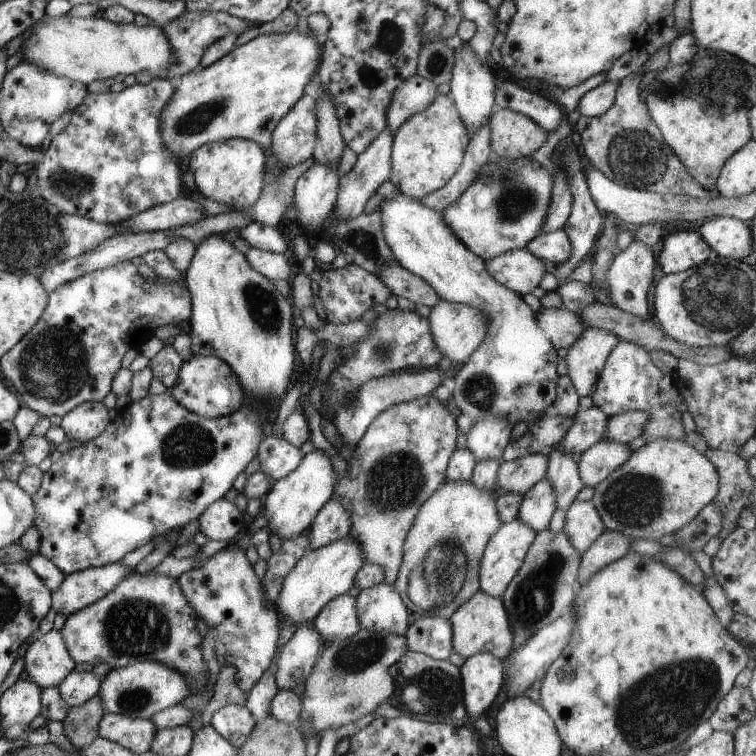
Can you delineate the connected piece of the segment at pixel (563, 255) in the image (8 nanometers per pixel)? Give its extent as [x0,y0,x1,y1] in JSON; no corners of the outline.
[527,228,572,267]

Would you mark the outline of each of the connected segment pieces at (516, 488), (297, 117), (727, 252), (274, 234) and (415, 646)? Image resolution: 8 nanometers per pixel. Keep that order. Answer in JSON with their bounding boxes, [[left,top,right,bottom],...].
[[496,452,548,495],[267,93,316,167],[697,217,754,260],[239,221,286,253],[407,612,453,661]]

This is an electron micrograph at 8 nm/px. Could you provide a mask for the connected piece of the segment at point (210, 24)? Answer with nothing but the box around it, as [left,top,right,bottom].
[160,10,255,81]

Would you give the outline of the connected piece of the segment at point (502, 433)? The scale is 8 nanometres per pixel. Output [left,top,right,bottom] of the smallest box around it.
[466,414,513,462]

